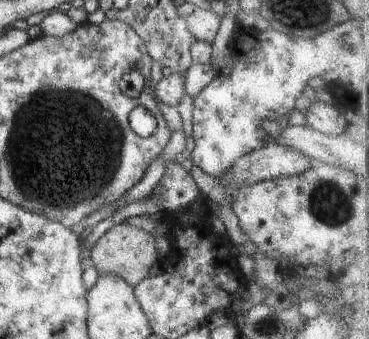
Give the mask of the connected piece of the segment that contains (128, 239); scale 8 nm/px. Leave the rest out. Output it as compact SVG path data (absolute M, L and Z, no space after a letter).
M124 222L111 226L90 248L89 258L93 262L95 272L98 276L111 273L119 275L134 287L142 278L147 277L149 268L157 263L157 250L153 238L151 233Z

